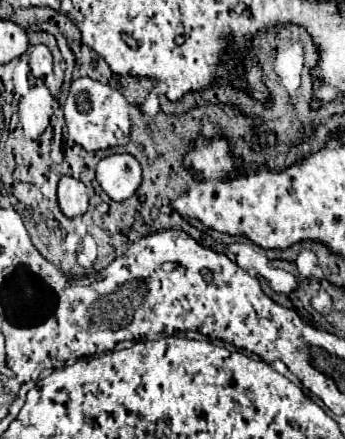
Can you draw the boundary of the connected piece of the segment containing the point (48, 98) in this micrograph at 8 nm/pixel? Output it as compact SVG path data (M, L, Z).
M35 85L19 101L19 119L27 139L37 139L53 115L53 95L45 85Z

